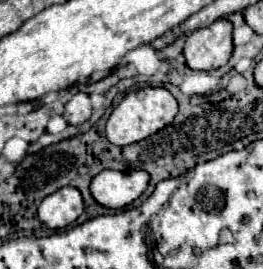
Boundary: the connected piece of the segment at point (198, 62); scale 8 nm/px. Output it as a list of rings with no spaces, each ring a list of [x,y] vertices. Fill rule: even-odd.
[[[220,18],[188,34],[184,44],[186,64],[192,70],[216,70],[230,60],[232,48],[232,22]]]

